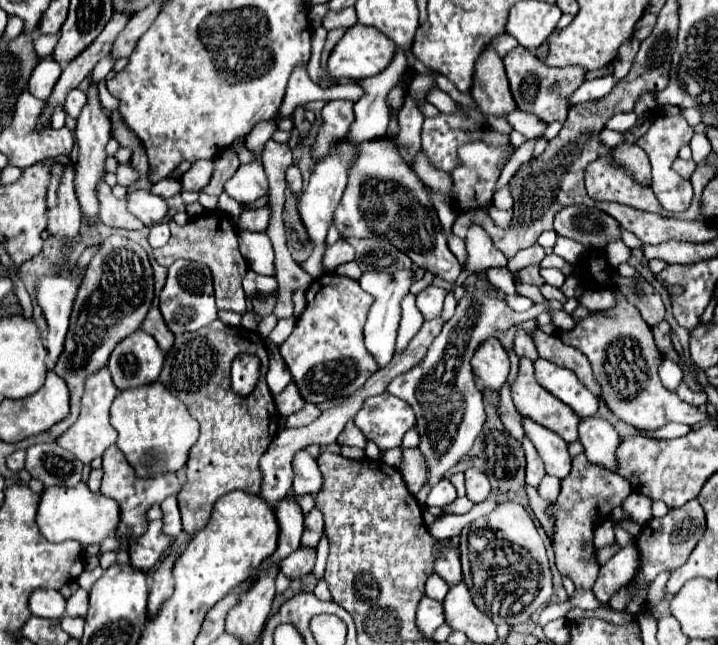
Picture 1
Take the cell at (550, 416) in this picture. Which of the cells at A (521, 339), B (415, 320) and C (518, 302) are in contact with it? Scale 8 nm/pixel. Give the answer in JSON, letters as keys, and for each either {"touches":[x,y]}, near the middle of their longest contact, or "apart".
{"A":{"touches":[527,358]},"B":"apart","C":"apart"}

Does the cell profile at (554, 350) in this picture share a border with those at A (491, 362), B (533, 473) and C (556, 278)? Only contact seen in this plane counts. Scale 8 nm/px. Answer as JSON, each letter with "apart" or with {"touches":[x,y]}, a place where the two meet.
{"A":"apart","B":"apart","C":"apart"}

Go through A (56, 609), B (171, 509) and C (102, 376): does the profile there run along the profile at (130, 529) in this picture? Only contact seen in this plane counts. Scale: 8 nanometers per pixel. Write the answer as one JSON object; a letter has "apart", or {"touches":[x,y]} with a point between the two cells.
{"A":"apart","B":{"touches":[167,496]},"C":{"touches":[107,448]}}

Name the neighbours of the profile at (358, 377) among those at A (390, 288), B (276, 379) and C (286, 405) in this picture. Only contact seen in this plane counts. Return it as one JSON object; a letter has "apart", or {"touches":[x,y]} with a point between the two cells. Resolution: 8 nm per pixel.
{"A":{"touches":[365,322]},"B":{"touches":[285,364]},"C":{"touches":[298,391]}}

